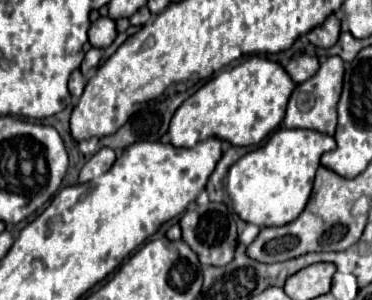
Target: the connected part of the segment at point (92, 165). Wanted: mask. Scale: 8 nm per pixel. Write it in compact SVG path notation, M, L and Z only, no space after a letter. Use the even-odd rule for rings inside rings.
M101 148L91 160L85 162L85 166L81 168L81 174L79 174L79 182L89 182L93 178L99 178L101 174L105 174L113 162L115 162L115 152L111 148Z

